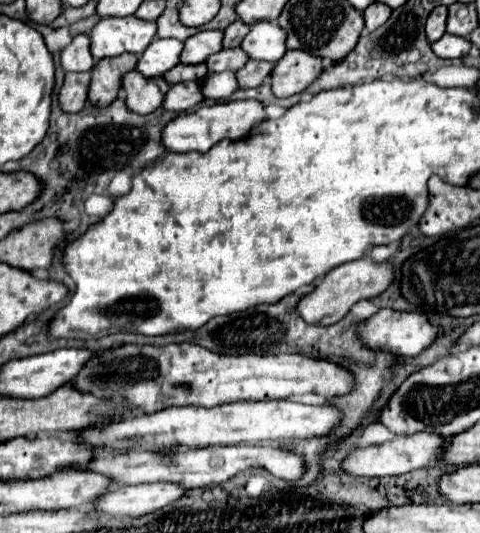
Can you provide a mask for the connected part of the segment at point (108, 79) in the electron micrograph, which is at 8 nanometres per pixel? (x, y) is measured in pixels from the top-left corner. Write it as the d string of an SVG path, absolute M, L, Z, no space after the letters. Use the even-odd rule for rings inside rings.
M131 53L101 59L93 69L89 101L97 107L107 107L111 101L115 101L115 97L121 89L123 75L133 71L135 67L137 67L137 57Z

